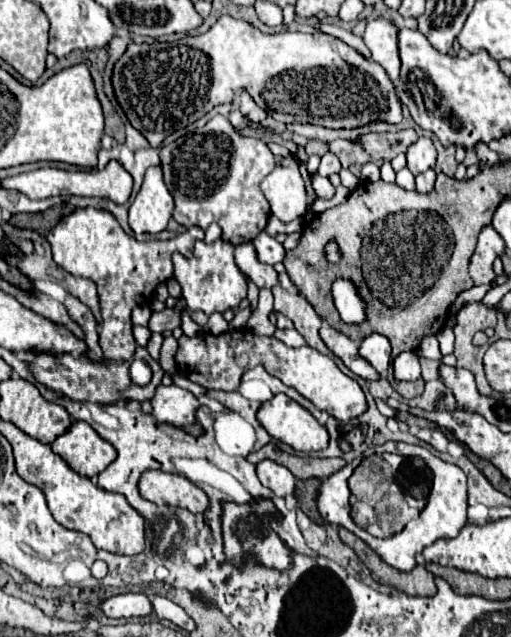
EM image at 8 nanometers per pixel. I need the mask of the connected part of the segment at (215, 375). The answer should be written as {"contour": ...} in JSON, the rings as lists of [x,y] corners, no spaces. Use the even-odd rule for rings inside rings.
{"contour":[[[246,327],[230,329],[220,335],[206,335],[206,333],[198,337],[182,335],[178,339],[176,363],[180,367],[180,373],[186,375],[190,381],[204,385],[206,389],[222,389],[222,391],[238,391],[242,373],[246,369],[262,365],[270,375],[278,377],[282,383],[294,387],[304,397],[308,397],[318,409],[330,413],[332,417],[344,423],[368,411],[368,401],[360,383],[344,375],[330,357],[314,351],[308,345],[298,349],[286,347],[282,341],[274,337],[258,337]]]}

